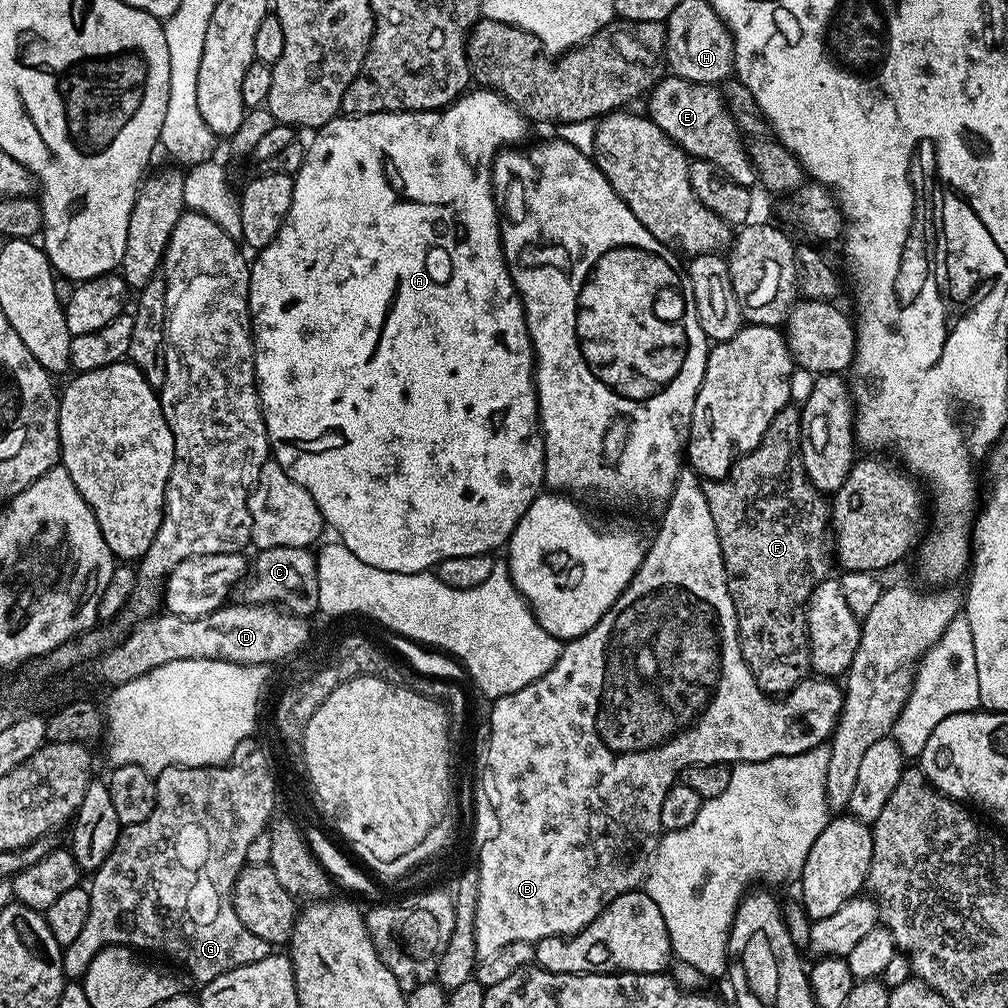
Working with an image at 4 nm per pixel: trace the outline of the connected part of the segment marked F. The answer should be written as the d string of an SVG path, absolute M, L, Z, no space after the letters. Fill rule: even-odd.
M789 406L778 410L774 414L774 422L766 426L766 434L762 434L762 442L750 454L736 461L736 465L728 471L720 480L709 480L704 484L706 502L710 506L710 515L714 518L714 530L718 530L718 542L724 559L724 569L728 575L728 589L734 602L736 621L738 622L738 634L740 635L740 649L744 655L744 661L748 669L754 674L758 686L770 696L783 696L790 692L798 682L805 679L810 672L810 650L808 649L808 599L810 594L824 581L829 579L828 567L834 564L830 555L830 500L823 492L816 491L816 487L808 480L808 475L802 462L802 422L800 421L800 408Z

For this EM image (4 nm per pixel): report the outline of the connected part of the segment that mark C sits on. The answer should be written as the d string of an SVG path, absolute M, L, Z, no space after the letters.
M278 546L259 549L256 555L258 556L252 560L247 580L241 583L238 590L242 594L240 598L243 603L279 606L293 616L301 618L308 618L311 617L310 614L317 613L319 600L317 566L315 553L311 549Z

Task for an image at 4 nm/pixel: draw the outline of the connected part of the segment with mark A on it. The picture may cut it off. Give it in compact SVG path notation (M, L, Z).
M491 90L465 91L459 100L452 101L446 108L435 112L379 112L369 116L339 115L315 133L312 145L307 145L300 171L294 176L294 198L290 210L282 222L282 230L264 248L255 253L256 261L251 261L250 286L248 287L248 313L252 316L252 355L256 361L256 390L260 393L260 409L266 422L270 456L314 498L322 514L325 525L337 532L340 543L349 548L351 554L378 570L390 570L398 574L414 574L435 569L446 558L463 556L483 556L495 553L495 548L503 549L514 534L522 514L530 510L536 496L541 495L544 483L544 434L540 427L540 406L536 402L536 377L532 339L528 333L528 323L524 317L524 303L520 300L514 282L508 273L508 263L504 261L504 247L500 245L501 213L498 211L496 197L492 191L492 161L496 153L505 147L507 140L520 140L527 134L529 125L524 113L498 92Z

